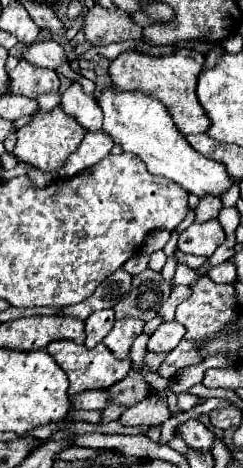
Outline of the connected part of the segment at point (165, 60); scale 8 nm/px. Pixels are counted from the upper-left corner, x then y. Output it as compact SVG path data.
M182 49L174 55L144 55L136 51L124 51L110 63L110 77L112 85L118 91L140 91L148 97L154 97L162 101L168 107L168 113L172 113L172 119L176 121L176 127L184 135L198 135L208 133L208 127L212 125L208 115L204 113L198 97L196 97L196 83L198 75L202 73L204 55L194 49Z

